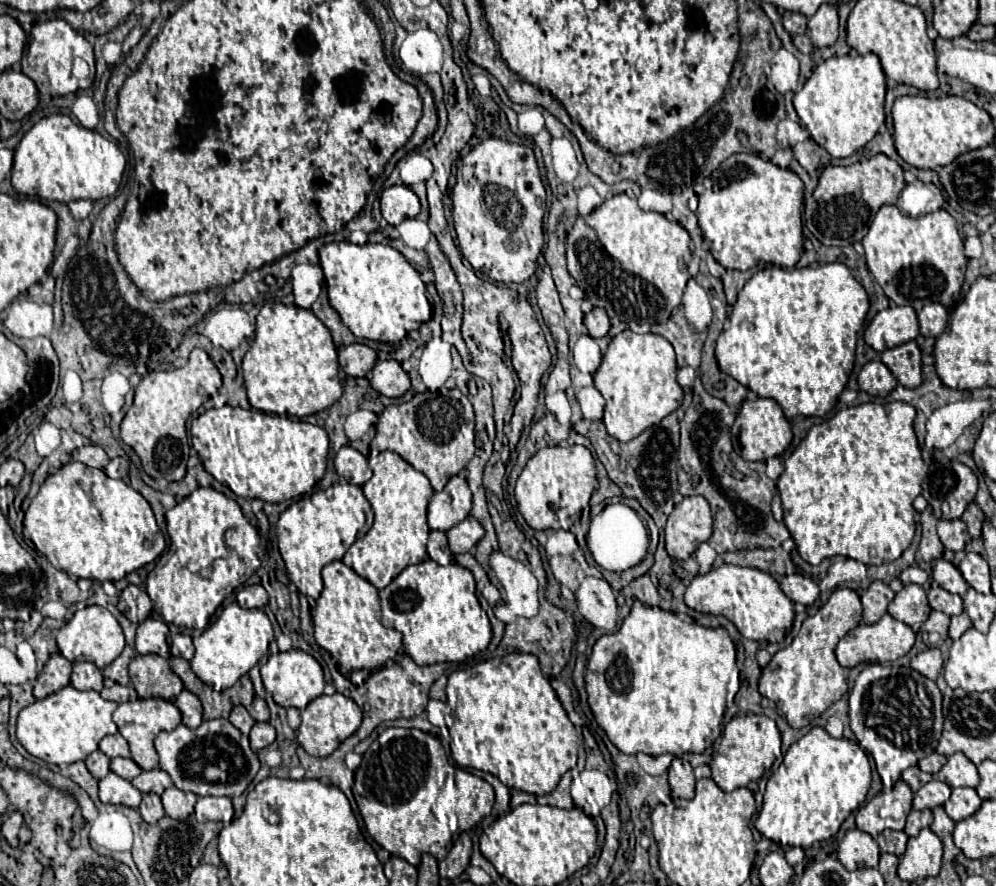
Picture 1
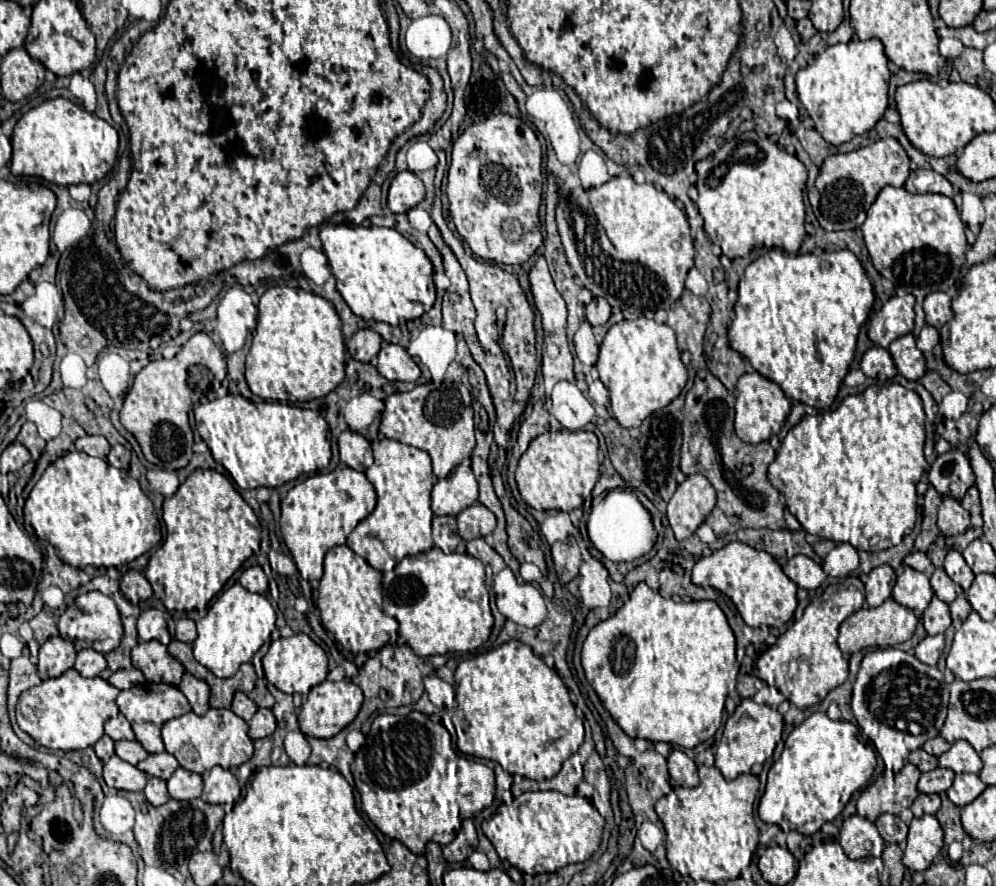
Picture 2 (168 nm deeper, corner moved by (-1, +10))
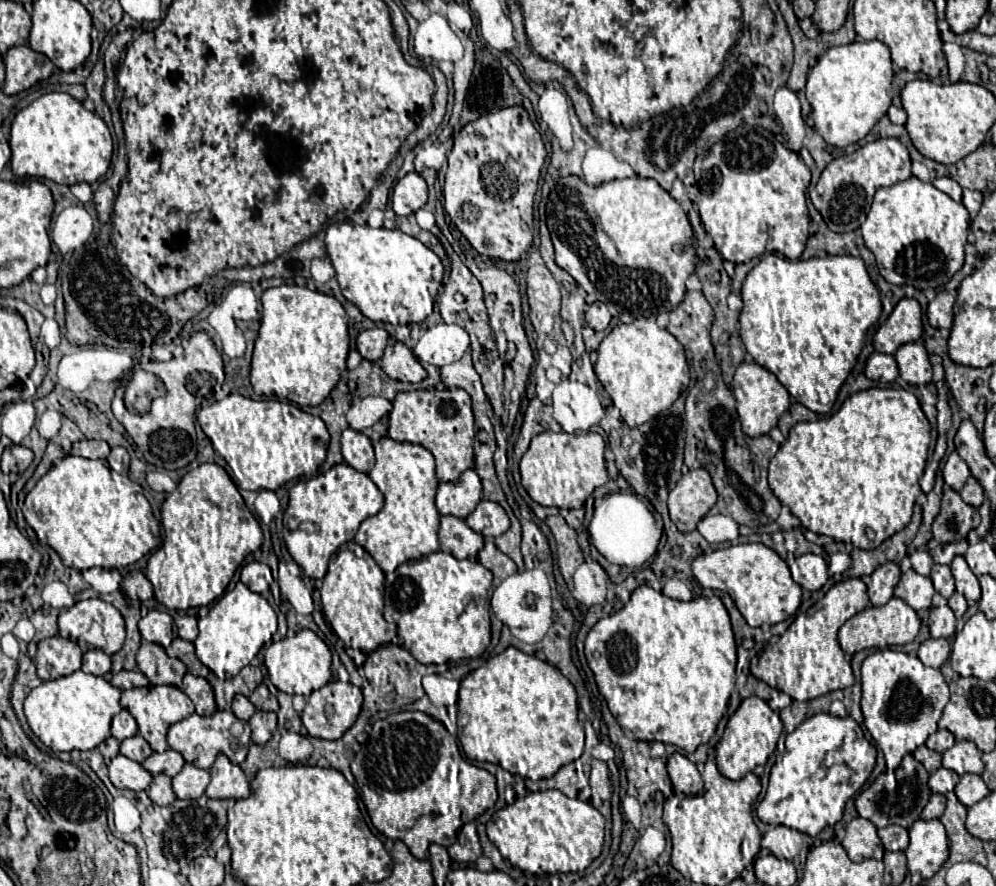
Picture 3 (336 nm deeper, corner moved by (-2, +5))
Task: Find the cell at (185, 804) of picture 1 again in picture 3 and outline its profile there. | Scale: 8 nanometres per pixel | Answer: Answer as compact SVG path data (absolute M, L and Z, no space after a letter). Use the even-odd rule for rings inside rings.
M185 763L173 777L173 791L179 799L199 799L209 785L209 771Z

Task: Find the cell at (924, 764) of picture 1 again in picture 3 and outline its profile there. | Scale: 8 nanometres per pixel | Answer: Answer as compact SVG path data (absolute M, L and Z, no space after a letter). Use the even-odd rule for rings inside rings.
M939 729L935 735L931 735L927 739L927 747L933 749L933 751L937 751L937 753L947 751L953 743L955 743L955 737L951 735L951 731L945 731L945 729Z

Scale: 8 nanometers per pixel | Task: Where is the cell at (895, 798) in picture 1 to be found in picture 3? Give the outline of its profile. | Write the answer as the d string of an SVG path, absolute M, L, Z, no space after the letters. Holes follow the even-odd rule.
M905 755L903 757L905 765L899 765L895 771L885 771L881 773L867 789L863 789L857 799L855 799L855 807L859 817L869 819L875 827L887 827L887 825L901 825L905 829L909 829L919 817L923 807L929 803L931 791L927 785L929 779L929 771L917 763L913 759L913 755ZM915 761L915 763L913 763Z

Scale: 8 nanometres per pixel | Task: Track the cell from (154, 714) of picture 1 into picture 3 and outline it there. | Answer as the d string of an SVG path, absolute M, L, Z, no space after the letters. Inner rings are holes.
M147 685L147 687L137 687L137 689L127 689L121 693L121 705L135 717L139 725L139 735L151 745L153 751L163 753L167 745L167 729L195 713L195 705L187 695L177 689L177 687L157 687L157 685Z

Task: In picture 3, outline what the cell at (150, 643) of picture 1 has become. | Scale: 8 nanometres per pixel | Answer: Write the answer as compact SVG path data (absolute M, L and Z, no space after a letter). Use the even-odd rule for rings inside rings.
M153 609L139 621L139 631L145 641L167 647L175 637L175 623L169 613Z

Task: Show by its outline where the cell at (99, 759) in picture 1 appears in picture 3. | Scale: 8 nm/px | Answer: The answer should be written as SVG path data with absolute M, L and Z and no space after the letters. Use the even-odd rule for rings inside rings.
M107 737L101 745L99 745L99 751L101 755L105 757L105 761L109 763L117 753L119 753L119 741L115 737Z

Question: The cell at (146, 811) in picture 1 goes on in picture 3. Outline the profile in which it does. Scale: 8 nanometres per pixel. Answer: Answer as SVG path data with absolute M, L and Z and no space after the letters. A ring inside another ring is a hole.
M163 773L153 777L153 781L151 781L149 789L147 789L147 795L155 805L161 805L161 807L169 805L169 803L173 803L177 799L175 793L173 793L173 787L171 787L171 777L167 777Z

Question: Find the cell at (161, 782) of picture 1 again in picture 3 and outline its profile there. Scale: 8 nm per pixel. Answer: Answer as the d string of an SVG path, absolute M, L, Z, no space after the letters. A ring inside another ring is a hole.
M167 749L165 753L153 753L151 757L147 757L143 761L143 767L151 773L151 775L157 775L157 773L165 773L169 777L175 777L185 765L185 759L181 753L173 751L173 749Z

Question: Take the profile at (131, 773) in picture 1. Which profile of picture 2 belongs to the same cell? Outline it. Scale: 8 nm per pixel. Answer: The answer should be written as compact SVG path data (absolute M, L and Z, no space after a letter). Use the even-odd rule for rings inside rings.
M118 740L116 742L116 756L126 760L128 764L138 764L140 760L144 760L148 756L148 752L136 740L132 740L132 742Z

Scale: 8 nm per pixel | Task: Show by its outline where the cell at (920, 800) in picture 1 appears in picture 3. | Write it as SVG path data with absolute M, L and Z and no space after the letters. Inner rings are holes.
M945 767L933 771L929 777L931 793L949 793L955 789L957 783L959 783L959 775L951 769L945 769Z

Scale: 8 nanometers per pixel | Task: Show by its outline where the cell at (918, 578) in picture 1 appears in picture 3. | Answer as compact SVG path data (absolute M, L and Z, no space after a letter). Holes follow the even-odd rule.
M913 551L911 553L911 563L913 563L913 569L919 573L919 575L929 575L931 567L935 565L931 555L927 551Z

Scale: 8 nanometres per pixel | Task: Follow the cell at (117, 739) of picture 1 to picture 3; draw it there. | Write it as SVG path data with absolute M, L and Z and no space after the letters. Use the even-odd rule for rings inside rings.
M123 709L119 715L115 715L115 719L111 723L111 735L115 739L123 741L127 737L133 737L135 733L137 733L137 723L135 723L133 715L127 709Z

